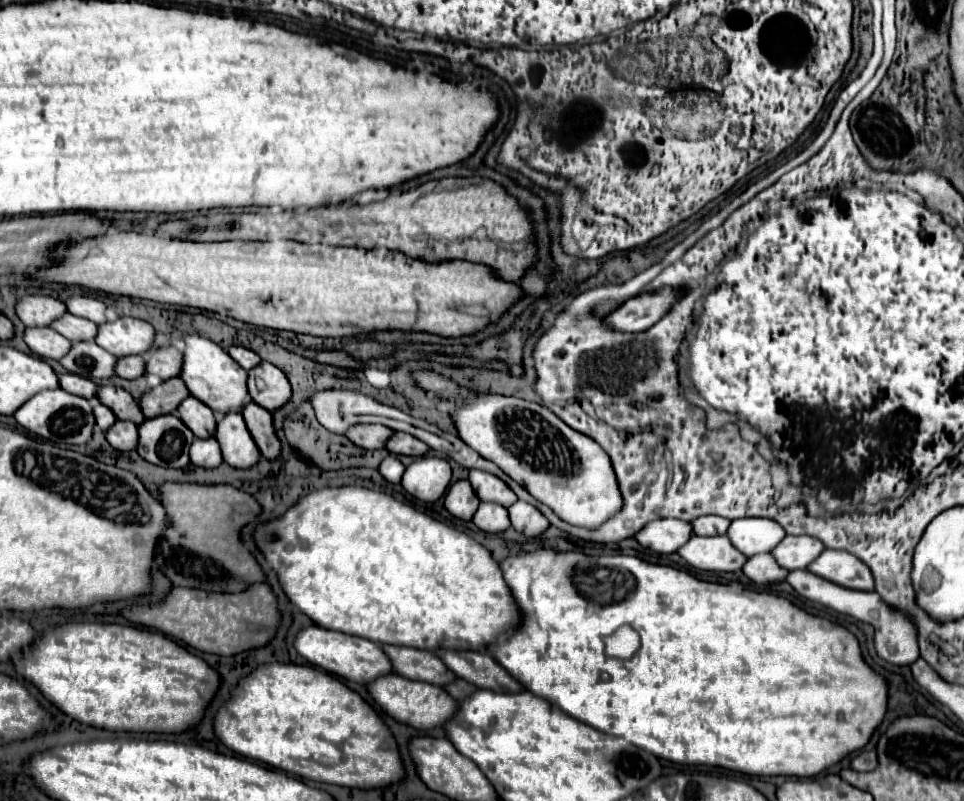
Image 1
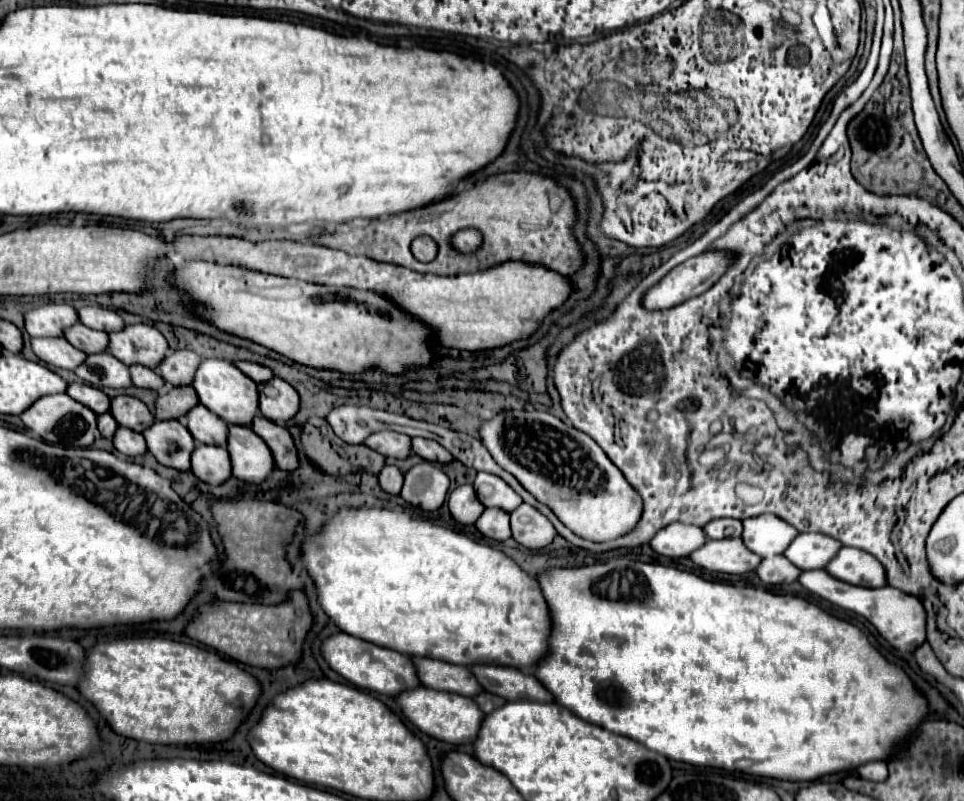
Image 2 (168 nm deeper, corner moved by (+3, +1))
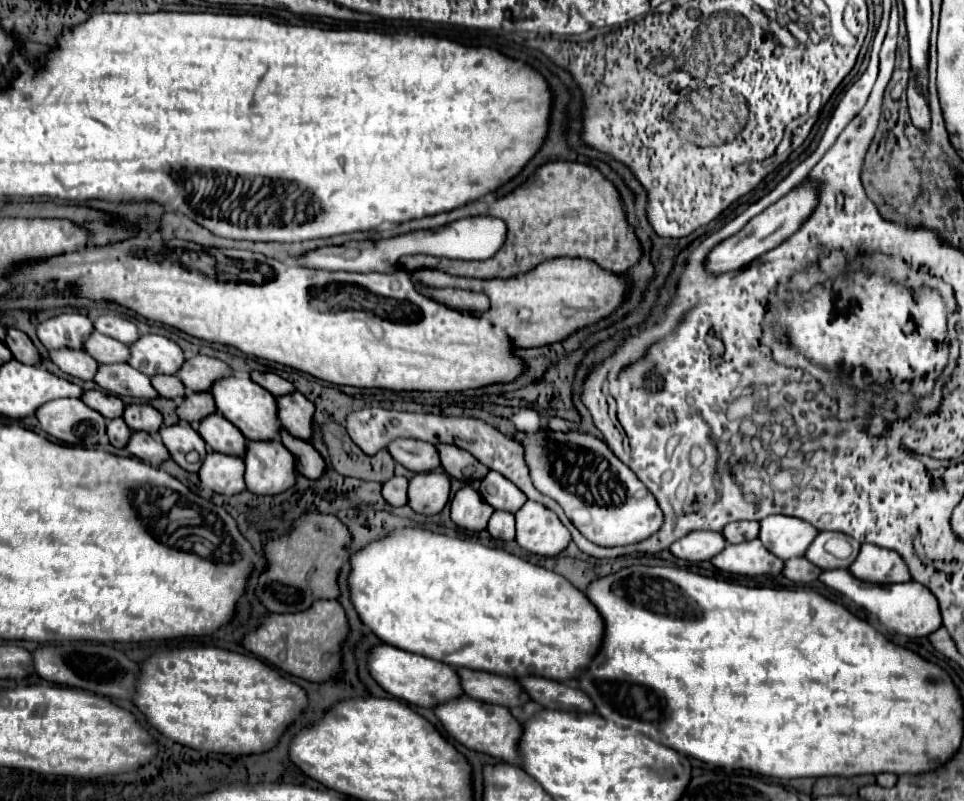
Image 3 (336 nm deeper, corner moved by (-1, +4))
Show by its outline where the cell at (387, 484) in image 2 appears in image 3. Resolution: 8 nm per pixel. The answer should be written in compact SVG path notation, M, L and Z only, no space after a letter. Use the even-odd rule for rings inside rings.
M391 477L387 483L383 483L383 497L389 505L401 507L407 503L407 479L405 477Z

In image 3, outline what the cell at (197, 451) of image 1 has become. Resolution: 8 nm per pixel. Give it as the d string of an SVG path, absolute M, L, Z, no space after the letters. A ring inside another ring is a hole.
M209 451L199 469L201 483L215 493L235 495L245 489L243 459L235 455Z

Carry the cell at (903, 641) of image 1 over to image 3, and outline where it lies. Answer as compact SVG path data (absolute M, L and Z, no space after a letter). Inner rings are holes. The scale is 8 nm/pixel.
M831 569L831 571L823 571L819 575L819 581L825 583L827 587L835 589L837 593L853 599L859 607L867 609L869 613L877 615L877 619L901 633L901 635L907 635L911 639L915 637L927 637L931 635L935 629L941 627L941 617L939 617L939 605L933 597L933 593L915 583L915 581L907 581L907 583L895 583L895 585L871 585L871 583L865 583L865 581L855 581L855 577L851 577L851 573L847 573L847 569Z

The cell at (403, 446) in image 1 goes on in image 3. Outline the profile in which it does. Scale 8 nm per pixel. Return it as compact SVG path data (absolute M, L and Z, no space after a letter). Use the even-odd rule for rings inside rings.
M439 443L439 445L435 445L435 447L437 447L439 457L441 457L441 467L443 467L451 477L473 481L473 479L485 477L485 473L489 471L489 469L487 469L485 465L481 465L471 453L459 449L459 447L455 447L455 445ZM467 469L469 469L469 475L467 475Z

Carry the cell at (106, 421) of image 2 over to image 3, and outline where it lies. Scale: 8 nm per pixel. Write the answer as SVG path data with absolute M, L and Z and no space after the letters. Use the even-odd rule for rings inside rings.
M117 417L115 421L109 421L107 423L107 435L109 435L111 445L123 449L127 445L127 439L131 435L131 429L125 425L125 421L121 417Z

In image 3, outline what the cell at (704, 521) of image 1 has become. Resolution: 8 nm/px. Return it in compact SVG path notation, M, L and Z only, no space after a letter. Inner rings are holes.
M737 521L737 523L729 523L721 531L721 535L725 537L727 543L739 543L739 541L755 539L757 533L759 533L759 523L757 521Z

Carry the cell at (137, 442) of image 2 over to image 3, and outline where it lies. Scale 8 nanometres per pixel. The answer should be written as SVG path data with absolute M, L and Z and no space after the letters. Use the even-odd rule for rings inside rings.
M133 431L125 449L131 455L135 455L141 461L151 463L151 465L161 465L169 457L167 455L167 449L159 441L159 437L151 435L151 433L145 433L145 431Z

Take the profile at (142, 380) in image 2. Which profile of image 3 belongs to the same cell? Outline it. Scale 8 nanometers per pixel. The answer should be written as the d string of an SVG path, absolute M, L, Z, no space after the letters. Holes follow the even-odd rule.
M155 375L151 377L151 385L161 397L167 397L167 399L179 399L185 395L185 387L175 375Z

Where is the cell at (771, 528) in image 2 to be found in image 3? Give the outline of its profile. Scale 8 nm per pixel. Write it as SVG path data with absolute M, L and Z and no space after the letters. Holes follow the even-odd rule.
M769 515L761 519L759 525L759 541L783 561L791 557L801 557L807 545L815 539L815 533L819 533L813 525L787 515Z

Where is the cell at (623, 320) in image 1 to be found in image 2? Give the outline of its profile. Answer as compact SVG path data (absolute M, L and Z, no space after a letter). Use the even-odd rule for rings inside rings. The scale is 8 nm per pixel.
M703 252L695 258L689 258L687 262L679 264L677 268L673 268L657 286L653 286L645 298L643 298L643 306L647 310L661 310L661 308L673 308L689 298L695 298L699 294L703 294L707 288L711 288L719 276L723 276L723 272L727 272L727 268L731 268L731 256L727 256L727 252Z

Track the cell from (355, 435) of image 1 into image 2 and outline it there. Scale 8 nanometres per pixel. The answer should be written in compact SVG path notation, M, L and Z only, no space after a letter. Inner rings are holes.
M397 432L371 434L365 440L365 446L373 448L375 452L379 452L383 456L391 456L391 458L397 458L397 460L405 460L413 454L411 438L405 436L405 434L397 434Z

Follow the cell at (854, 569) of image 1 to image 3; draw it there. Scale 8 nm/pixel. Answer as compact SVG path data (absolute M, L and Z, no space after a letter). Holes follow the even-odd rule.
M861 545L857 559L849 567L851 575L855 575L861 581L869 583L903 583L909 581L911 575L907 573L907 565L903 565L901 557L891 551L877 545Z

